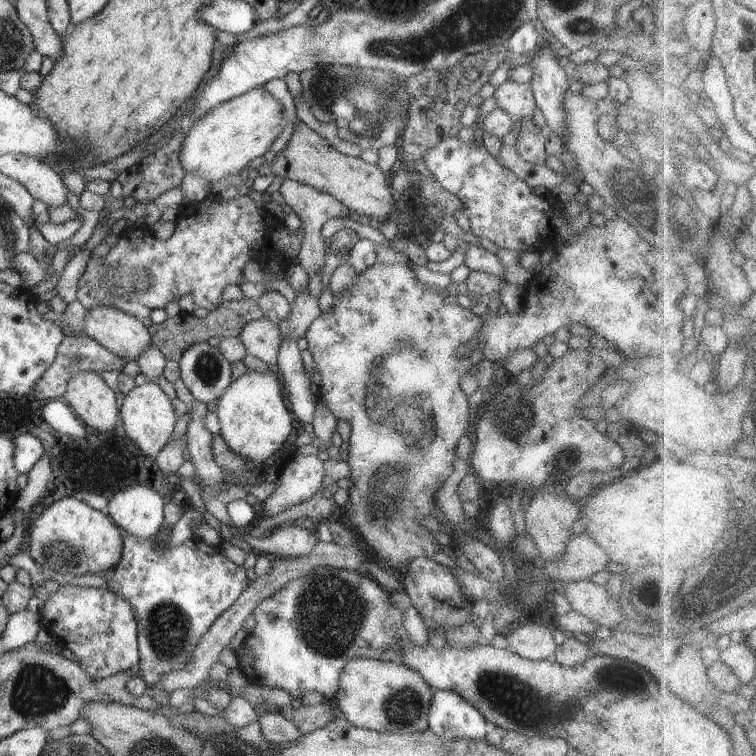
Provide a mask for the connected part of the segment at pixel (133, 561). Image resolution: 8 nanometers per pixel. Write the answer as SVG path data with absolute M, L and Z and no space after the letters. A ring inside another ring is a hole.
M121 530L123 540L123 551L121 561L118 562L114 568L105 570L100 576L105 576L110 582L104 587L108 587L109 591L114 591L119 594L123 599L126 599L128 604L132 607L137 620L137 639L139 648L139 661L137 666L139 668L139 676L144 680L148 687L155 685L166 673L176 671L177 669L184 668L184 665L190 660L195 648L201 641L203 635L208 632L209 626L231 605L240 593L249 585L249 580L246 577L246 569L243 566L236 565L219 552L219 546L213 547L204 543L200 538L191 537L187 539L183 544L177 545L176 548L171 546L173 542L170 540L168 543L165 540L158 539L158 533L152 539L143 539L134 535L131 535L125 530Z

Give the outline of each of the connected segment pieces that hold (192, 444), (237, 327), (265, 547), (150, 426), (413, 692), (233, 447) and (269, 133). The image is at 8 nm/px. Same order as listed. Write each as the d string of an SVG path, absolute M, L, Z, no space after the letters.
M194 400L191 404L192 419L187 429L187 448L191 454L195 477L191 478L201 490L201 498L216 497L219 487L224 483L225 473L214 460L210 434L204 426L204 417L208 412L206 404Z
M244 298L240 301L224 301L210 311L205 318L197 318L193 314L180 312L168 317L163 323L152 324L148 330L153 338L153 346L157 347L168 361L179 361L182 353L193 344L208 341L212 336L238 337L245 324L254 319L264 318L262 309L253 299Z
M282 526L282 530L276 530L270 537L246 536L246 542L254 552L266 554L271 557L297 557L308 554L319 541L317 536L308 529L300 529L298 526Z
M144 383L135 386L125 394L119 410L123 432L146 456L155 458L162 450L174 432L176 412L173 403L168 399L165 387L156 383Z
M355 658L350 659L346 666L343 668L343 671L339 676L339 687L336 691L336 694L333 699L333 703L343 712L343 716L346 720L353 724L355 727L362 727L363 729L370 729L374 732L385 732L385 733L396 733L399 735L407 735L412 733L419 733L428 730L427 718L429 717L429 708L433 700L434 689L426 684L426 681L420 676L419 672L416 672L413 668L406 666L404 663L397 664L396 661L382 661L380 659L371 659L371 658Z
M275 368L266 374L248 370L225 388L217 400L216 413L221 424L219 435L230 451L260 466L284 446L294 418L286 408L282 389Z
M258 87L244 94L235 96L214 108L208 115L197 120L194 128L190 129L182 139L180 164L185 174L198 174L208 181L210 185L231 174L239 174L242 170L250 169L257 162L260 162L263 154L270 150L271 144L284 128L283 104L275 96Z

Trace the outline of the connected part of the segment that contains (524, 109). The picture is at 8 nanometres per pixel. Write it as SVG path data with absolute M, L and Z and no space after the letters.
M507 80L495 88L493 97L497 100L497 108L506 111L514 120L532 117L537 107L530 84Z

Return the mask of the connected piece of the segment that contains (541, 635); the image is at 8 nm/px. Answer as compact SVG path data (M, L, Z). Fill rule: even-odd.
M526 621L504 636L507 648L513 653L530 660L552 660L557 645L552 637L552 630L544 625Z

